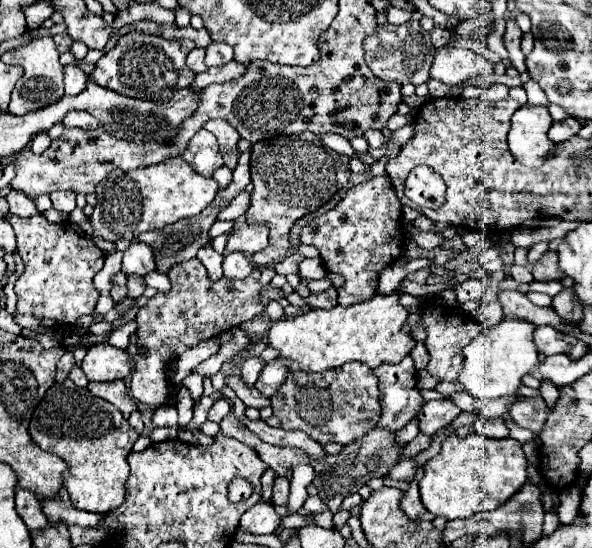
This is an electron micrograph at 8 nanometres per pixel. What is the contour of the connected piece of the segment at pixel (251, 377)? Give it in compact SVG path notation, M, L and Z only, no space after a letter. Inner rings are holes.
M246 358L244 366L240 370L240 376L242 376L242 380L244 380L244 384L248 388L254 388L254 384L256 384L262 368L264 368L264 362L260 358Z

